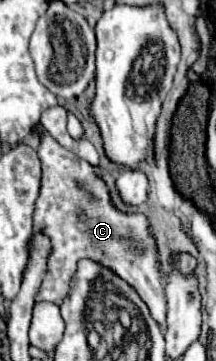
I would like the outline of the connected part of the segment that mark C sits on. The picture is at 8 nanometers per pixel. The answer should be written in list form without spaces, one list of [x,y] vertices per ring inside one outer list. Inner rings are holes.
[[[35,124],[33,134],[39,136],[37,156],[43,170],[41,190],[33,214],[33,238],[37,234],[45,234],[51,242],[45,278],[35,296],[35,302],[51,302],[61,306],[67,294],[67,284],[75,274],[77,262],[81,258],[89,258],[123,278],[147,304],[153,320],[165,332],[167,298],[163,292],[163,274],[159,268],[155,238],[151,236],[149,216],[143,212],[129,214],[117,210],[109,200],[101,166],[93,166],[87,160],[79,158],[75,152],[65,150],[39,124]]]

